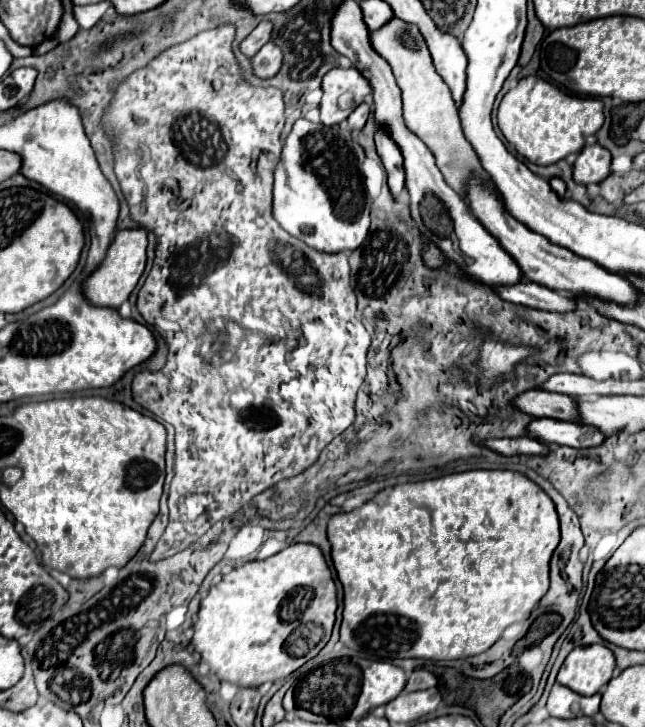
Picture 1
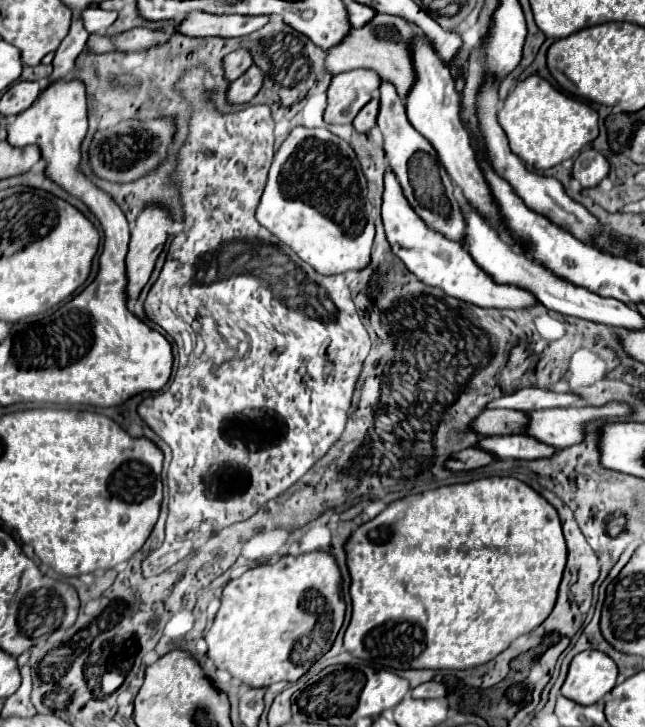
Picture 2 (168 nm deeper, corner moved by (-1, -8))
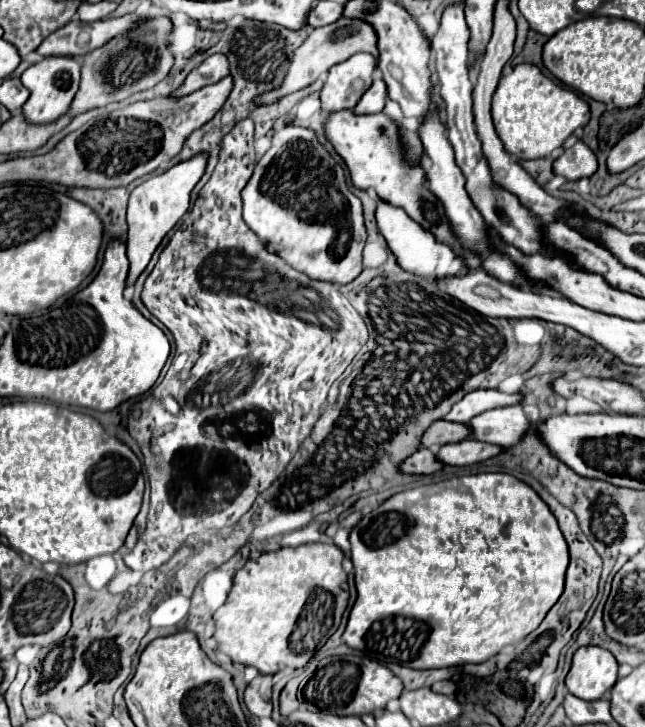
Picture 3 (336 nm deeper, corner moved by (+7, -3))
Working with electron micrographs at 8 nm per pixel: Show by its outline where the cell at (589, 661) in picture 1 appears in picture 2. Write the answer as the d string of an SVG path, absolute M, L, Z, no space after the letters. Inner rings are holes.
M582 651L570 663L562 695L580 705L592 705L616 685L616 677L618 667L606 653Z

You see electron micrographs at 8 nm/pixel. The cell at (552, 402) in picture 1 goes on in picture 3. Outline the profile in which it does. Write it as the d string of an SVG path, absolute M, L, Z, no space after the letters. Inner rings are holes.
M438 420L438 422L432 422L428 428L426 428L426 432L424 432L424 436L420 438L420 444L424 446L424 448L430 448L430 446L434 446L434 444L452 444L452 442L460 442L460 440L464 440L466 438L466 424L462 424L462 426L458 426L458 424L454 424L454 422L442 422L442 420Z

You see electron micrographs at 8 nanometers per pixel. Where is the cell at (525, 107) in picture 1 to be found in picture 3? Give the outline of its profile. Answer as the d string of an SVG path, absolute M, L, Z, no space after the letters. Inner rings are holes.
M518 64L512 68L510 74L502 74L502 78L498 82L498 88L492 98L492 118L494 118L496 132L502 138L508 154L512 154L520 160L536 160L536 158L548 156L554 148L560 148L564 144L564 140L576 128L582 128L590 118L590 108L576 92L562 88L556 82L552 82L548 76L544 76L538 66Z

